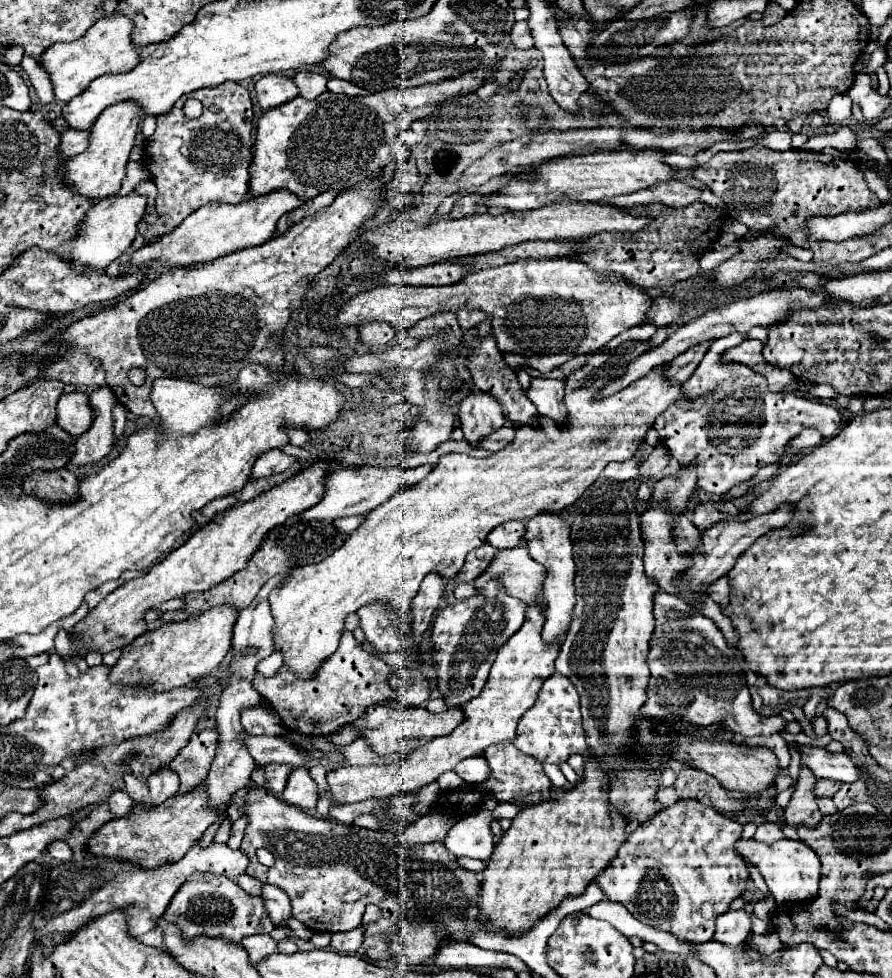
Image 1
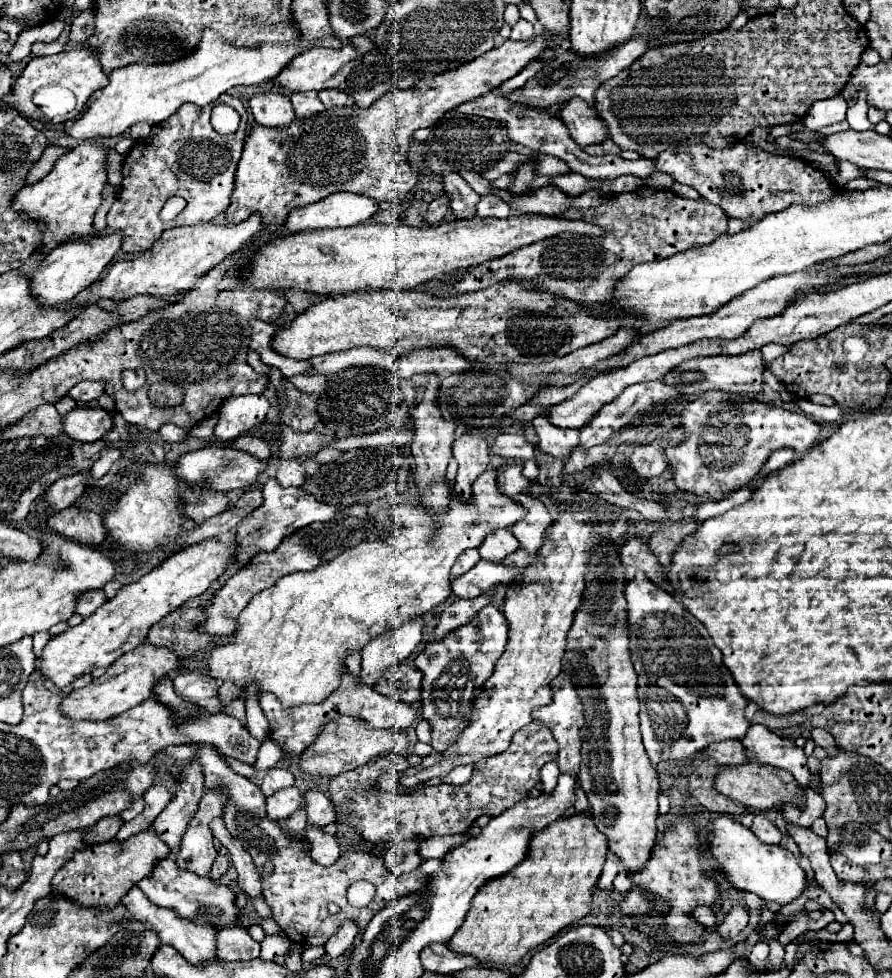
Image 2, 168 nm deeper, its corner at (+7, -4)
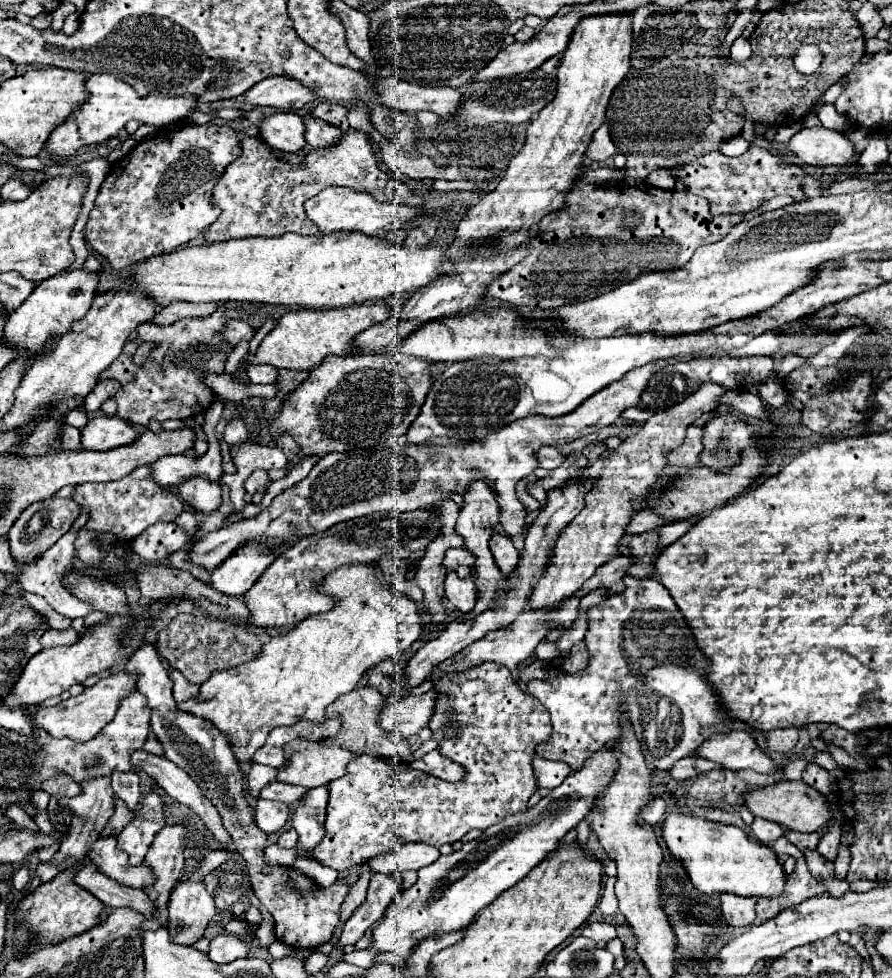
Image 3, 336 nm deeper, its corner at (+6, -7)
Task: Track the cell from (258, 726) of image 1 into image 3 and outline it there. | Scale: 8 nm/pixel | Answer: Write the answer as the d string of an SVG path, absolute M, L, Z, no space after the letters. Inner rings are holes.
M171 670L171 672L169 672L169 678L171 678L173 684L175 684L175 686L173 686L173 698L175 698L177 702L197 698L197 690L199 690L199 686L187 682L187 680L181 676L179 670Z

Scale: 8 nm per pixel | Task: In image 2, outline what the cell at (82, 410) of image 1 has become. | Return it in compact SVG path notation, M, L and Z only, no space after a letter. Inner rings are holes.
M74 407L62 417L62 429L68 437L92 443L104 437L104 433L112 427L112 417L104 409L92 409L92 407Z

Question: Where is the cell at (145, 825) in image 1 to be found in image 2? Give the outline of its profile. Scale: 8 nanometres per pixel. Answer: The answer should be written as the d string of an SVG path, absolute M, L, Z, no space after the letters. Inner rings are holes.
M154 827L144 829L126 841L112 839L106 843L86 845L84 849L78 849L74 857L56 873L52 889L56 889L56 893L68 893L68 897L76 897L76 901L84 901L84 905L118 905L120 899L140 879L148 877L170 853L170 847L160 839Z

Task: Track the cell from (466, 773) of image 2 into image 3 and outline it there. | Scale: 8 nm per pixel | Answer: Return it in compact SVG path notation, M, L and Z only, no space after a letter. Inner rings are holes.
M437 750L427 752L421 760L413 760L411 768L427 772L427 774L447 780L447 782L457 782L459 778L465 776L465 770L459 764L453 764L449 758L441 756Z

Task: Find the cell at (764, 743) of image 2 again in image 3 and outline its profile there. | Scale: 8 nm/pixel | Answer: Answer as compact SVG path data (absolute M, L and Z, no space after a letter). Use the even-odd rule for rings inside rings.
M731 730L727 734L713 734L705 740L693 756L707 758L717 762L721 768L729 770L755 770L761 774L777 774L781 780L783 770L775 766L775 762L765 756L749 732L745 730Z

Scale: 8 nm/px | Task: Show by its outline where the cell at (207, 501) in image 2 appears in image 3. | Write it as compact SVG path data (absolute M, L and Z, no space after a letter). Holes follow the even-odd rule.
M193 476L179 486L181 498L199 514L211 514L221 504L221 486L205 476Z

